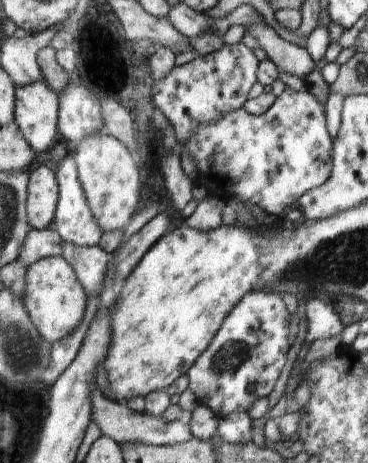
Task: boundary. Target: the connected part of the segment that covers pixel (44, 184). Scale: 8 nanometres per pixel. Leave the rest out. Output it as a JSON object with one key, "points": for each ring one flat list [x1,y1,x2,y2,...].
{"points":[[33,166,28,186,27,214,31,229,47,230,55,221,59,203,59,183,56,172,49,167]]}

